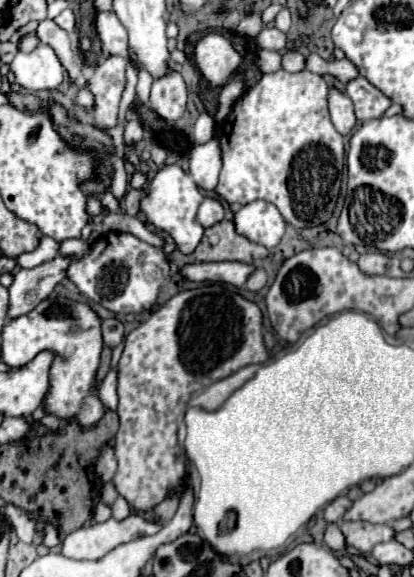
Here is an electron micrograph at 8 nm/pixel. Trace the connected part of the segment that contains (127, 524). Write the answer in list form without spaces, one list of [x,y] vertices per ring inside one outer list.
[[[132,513],[130,517],[122,521],[110,517],[104,523],[76,529],[68,537],[64,537],[62,555],[70,559],[96,561],[108,555],[118,545],[144,537],[144,535],[154,535],[160,529],[162,529],[162,521],[150,521],[138,513]]]

